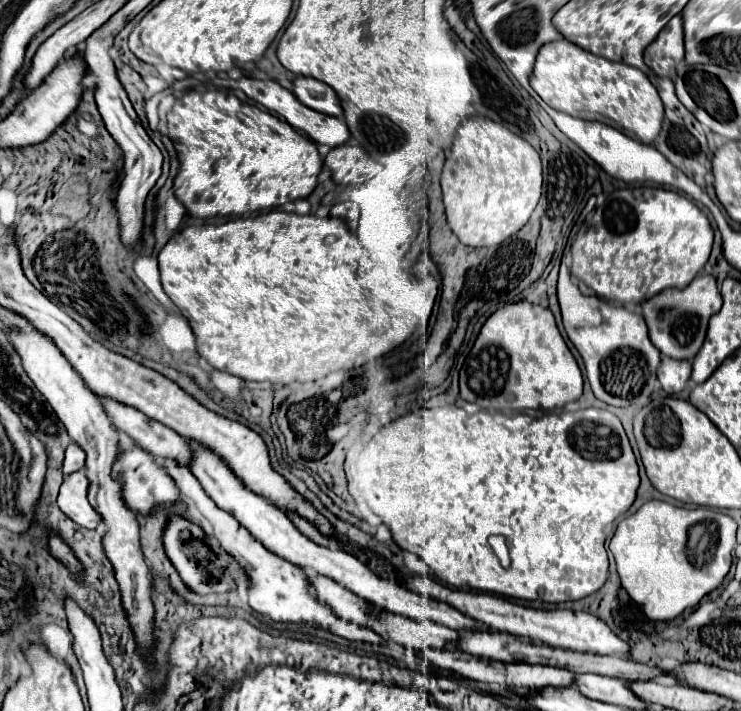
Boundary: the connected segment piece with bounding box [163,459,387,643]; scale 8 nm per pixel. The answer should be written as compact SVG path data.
M171 459L163 461L163 467L167 469L167 473L175 479L177 483L178 491L181 491L181 501L184 502L187 507L194 506L201 515L213 525L213 535L215 539L221 543L221 547L233 557L237 559L237 563L241 563L241 567L245 567L245 575L249 575L249 589L247 589L247 595L249 595L249 605L271 617L273 621L305 621L305 623L317 623L319 627L323 629L329 629L333 631L335 635L339 637L345 637L345 639L351 639L351 641L369 641L369 643L387 643L385 639L381 639L377 633L369 631L369 629L363 629L359 625L353 625L353 623L347 623L347 621L341 621L339 617L333 615L333 611L329 607L325 607L311 591L309 587L309 579L305 575L303 569L287 563L285 559L277 559L277 555L273 555L271 551L267 551L261 543L257 543L257 539L253 539L253 535L249 535L249 531L245 531L245 527L241 527L233 515L221 511L213 499L209 499L209 495L203 491L201 483L197 481L197 477L185 469L185 467L179 467L177 463L173 463Z

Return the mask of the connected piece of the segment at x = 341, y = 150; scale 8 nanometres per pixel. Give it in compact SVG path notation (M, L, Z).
M345 143L343 147L335 147L325 157L325 167L333 171L333 181L339 185L357 185L371 177L375 177L383 165L373 161L363 147Z

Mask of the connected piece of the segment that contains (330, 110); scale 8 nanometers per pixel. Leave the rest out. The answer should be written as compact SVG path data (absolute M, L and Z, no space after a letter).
M297 77L293 83L293 93L309 109L343 119L341 101L337 99L337 93L329 85L311 77Z

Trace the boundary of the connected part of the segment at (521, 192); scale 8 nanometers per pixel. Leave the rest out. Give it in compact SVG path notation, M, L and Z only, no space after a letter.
M473 115L457 127L451 155L443 167L441 187L449 227L463 245L491 247L517 233L537 207L541 185L539 153L505 125Z

